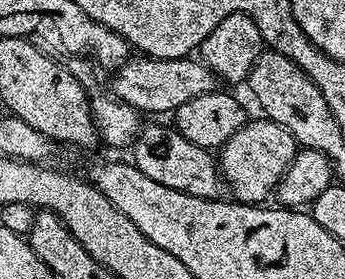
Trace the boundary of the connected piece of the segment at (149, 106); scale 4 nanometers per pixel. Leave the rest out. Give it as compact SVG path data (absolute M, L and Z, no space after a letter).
M137 55L127 59L120 67L114 70L113 88L114 97L132 106L136 111L147 115L147 113L170 114L183 105L186 101L191 101L192 97L202 96L203 93L213 92L218 88L219 80L212 70L198 58L185 56L181 59L155 59L149 56Z

